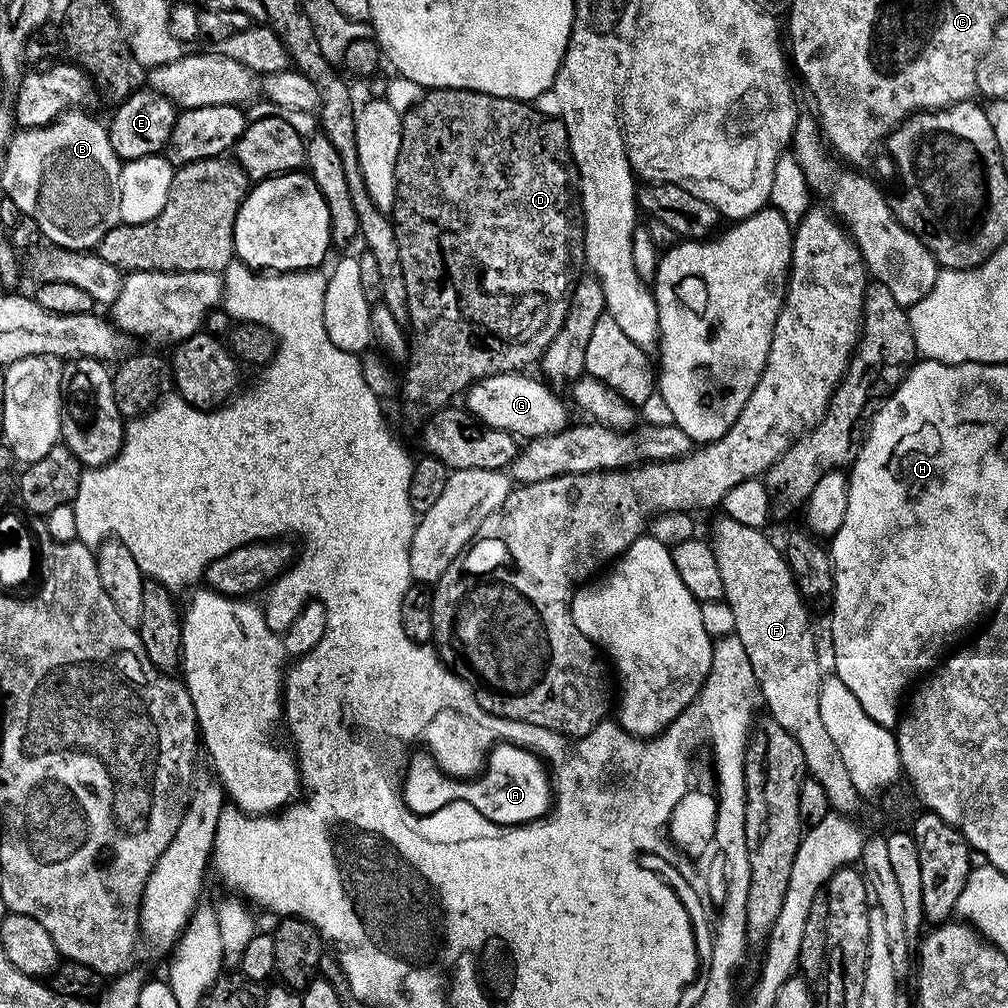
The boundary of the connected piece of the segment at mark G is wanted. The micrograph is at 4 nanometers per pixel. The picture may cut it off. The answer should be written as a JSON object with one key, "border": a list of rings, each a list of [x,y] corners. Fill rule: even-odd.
{"border":[[[520,370],[511,374],[499,372],[477,380],[467,389],[467,407],[474,410],[476,419],[486,426],[511,432],[517,438],[533,438],[562,431],[569,423],[563,402],[547,388],[549,385],[543,379],[535,380],[534,377],[523,376],[522,373]]]}

